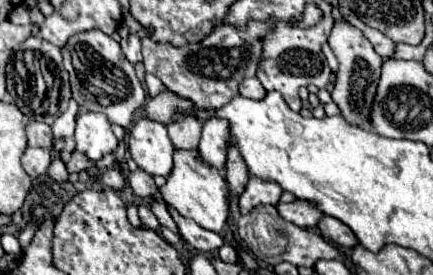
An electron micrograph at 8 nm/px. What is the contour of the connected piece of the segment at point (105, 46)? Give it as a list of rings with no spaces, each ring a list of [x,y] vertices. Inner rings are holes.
[[[89,30],[71,36],[63,46],[61,54],[63,66],[69,72],[73,100],[91,112],[105,114],[111,124],[129,128],[133,114],[145,104],[145,90],[139,78],[135,76],[133,64],[123,58],[119,42],[115,42],[101,30]]]

